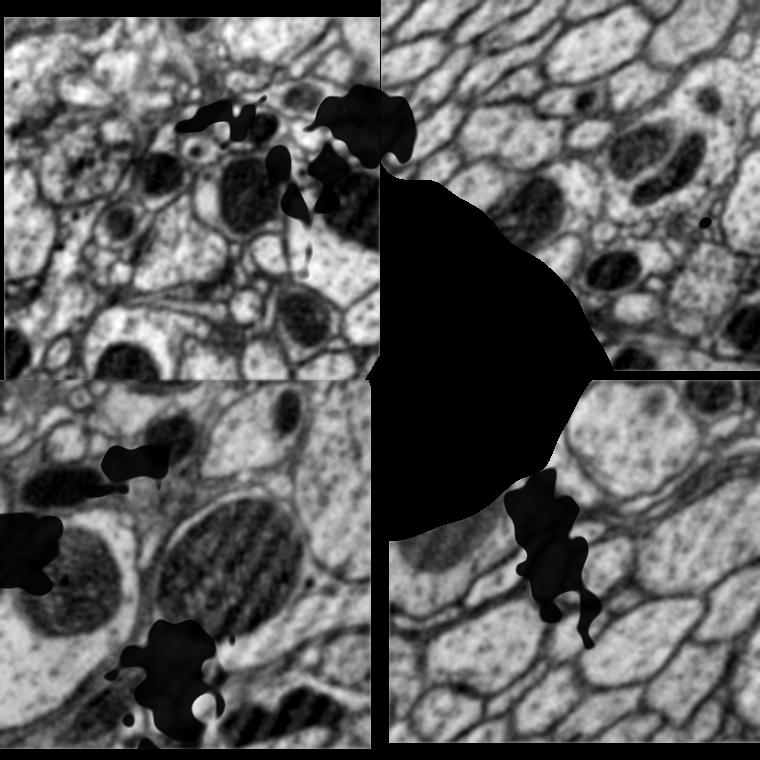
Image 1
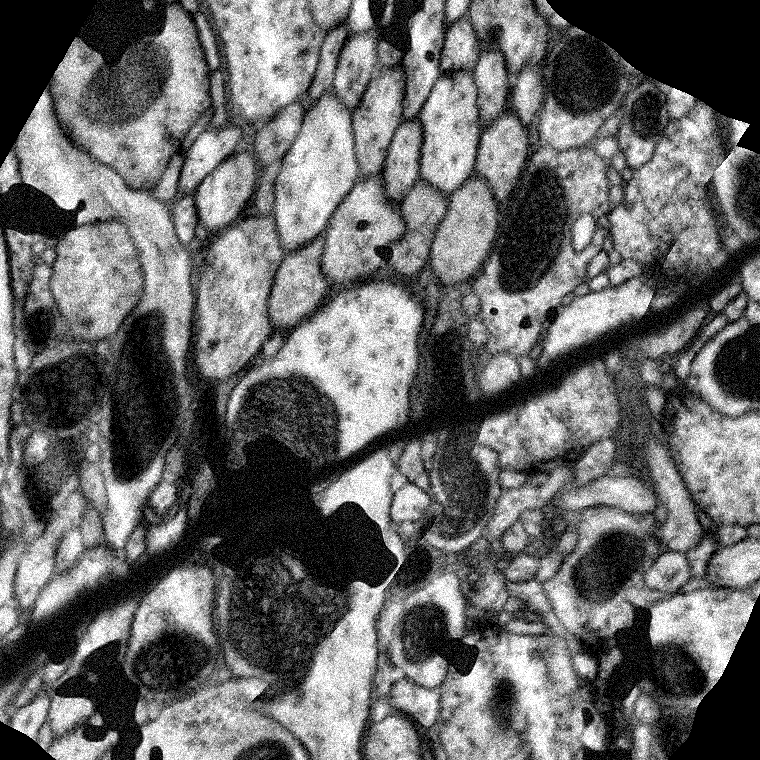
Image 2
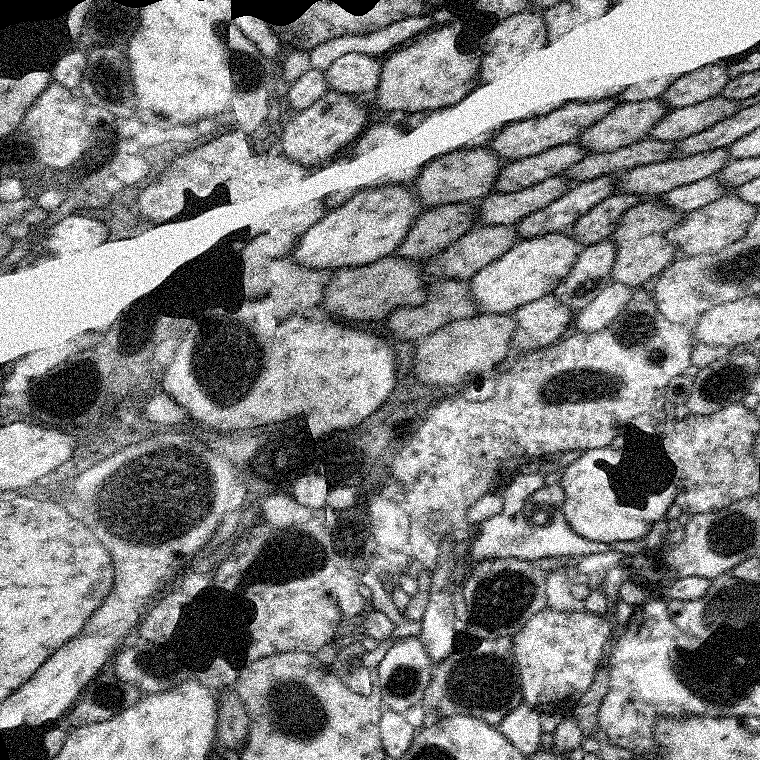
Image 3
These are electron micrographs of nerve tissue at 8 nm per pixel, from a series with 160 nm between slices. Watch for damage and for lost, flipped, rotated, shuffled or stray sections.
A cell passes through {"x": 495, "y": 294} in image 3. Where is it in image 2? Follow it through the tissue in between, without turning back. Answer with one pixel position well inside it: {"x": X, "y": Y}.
{"x": 450, "y": 116}

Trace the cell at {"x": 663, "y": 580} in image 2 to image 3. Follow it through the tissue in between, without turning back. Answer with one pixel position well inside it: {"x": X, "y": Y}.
{"x": 522, "y": 726}

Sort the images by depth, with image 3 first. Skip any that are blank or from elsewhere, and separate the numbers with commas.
3, 1, 2

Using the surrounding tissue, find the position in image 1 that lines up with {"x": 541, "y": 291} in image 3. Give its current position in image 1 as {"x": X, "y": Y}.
{"x": 632, "y": 51}

